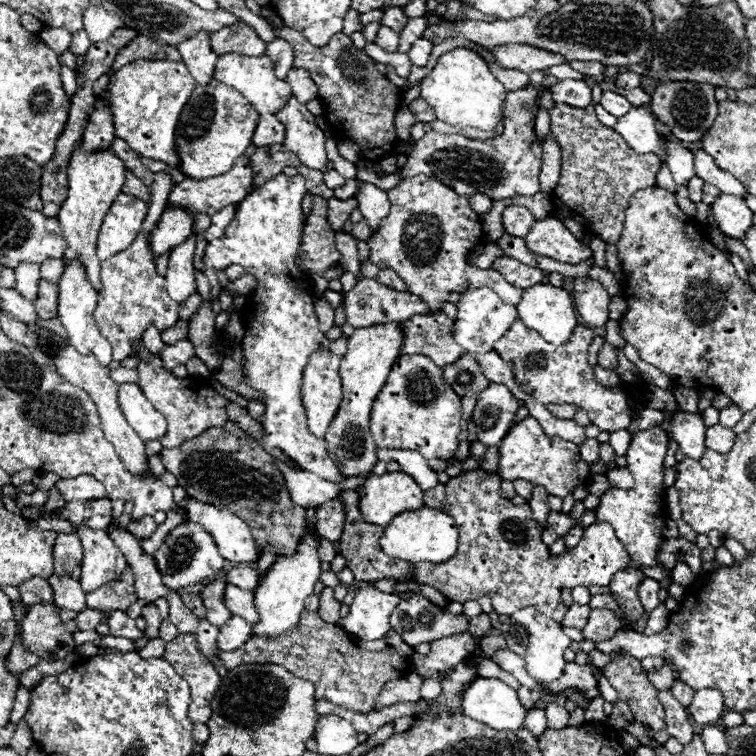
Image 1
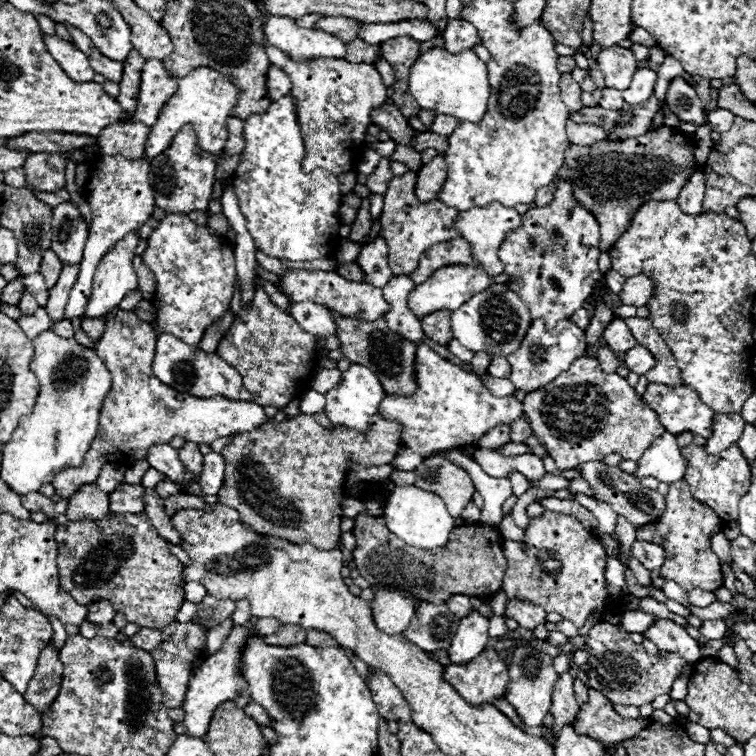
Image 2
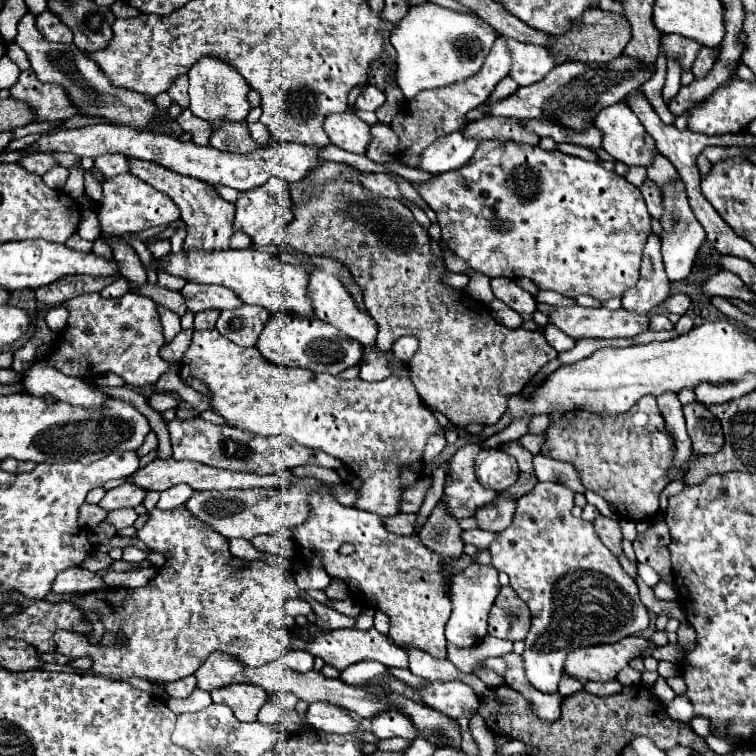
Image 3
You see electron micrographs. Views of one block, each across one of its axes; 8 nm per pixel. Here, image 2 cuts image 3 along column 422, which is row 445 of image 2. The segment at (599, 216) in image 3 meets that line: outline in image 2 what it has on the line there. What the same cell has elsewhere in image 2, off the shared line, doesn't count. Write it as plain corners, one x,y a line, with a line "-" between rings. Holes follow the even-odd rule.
186,442
180,450
178,450
178,458
180,458
180,462
182,462
182,466
190,472
190,474
194,474
194,476
200,476
200,472
202,472
202,452
200,452
200,448
198,448
198,444
196,442

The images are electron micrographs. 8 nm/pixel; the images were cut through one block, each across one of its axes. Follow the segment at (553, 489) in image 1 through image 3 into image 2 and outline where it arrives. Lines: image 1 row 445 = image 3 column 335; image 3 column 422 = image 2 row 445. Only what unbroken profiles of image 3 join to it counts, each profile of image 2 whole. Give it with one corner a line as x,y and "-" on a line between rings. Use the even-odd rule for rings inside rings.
576,358
556,382
528,394
522,402
534,436
548,448
548,454
560,470
576,468
588,460
602,460
608,454
620,454
626,460
638,460
644,450
666,430
626,378
604,374
596,358

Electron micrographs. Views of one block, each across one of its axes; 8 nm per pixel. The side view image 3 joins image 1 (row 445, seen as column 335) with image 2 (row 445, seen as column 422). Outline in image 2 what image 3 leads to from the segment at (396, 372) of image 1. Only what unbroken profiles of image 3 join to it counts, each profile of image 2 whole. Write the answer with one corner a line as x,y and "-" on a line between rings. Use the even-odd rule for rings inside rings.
426,344
416,348
416,378
418,392
414,396
386,396
378,408
384,418
404,426
402,446
416,454
426,456
450,446
472,446
492,426
512,424
522,414
522,402
514,396
492,396
476,374
442,358

